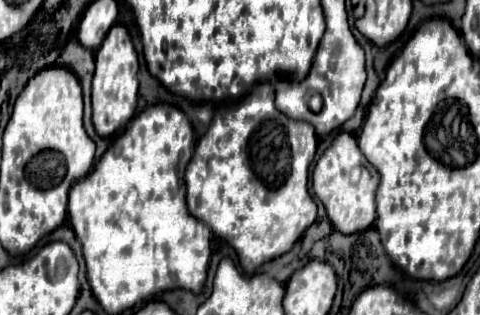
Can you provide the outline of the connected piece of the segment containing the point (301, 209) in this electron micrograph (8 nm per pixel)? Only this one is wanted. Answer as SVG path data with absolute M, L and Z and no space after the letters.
M258 84L248 96L220 108L208 132L196 144L194 156L186 168L186 204L190 214L204 222L216 238L228 242L246 272L254 272L264 262L270 262L302 238L308 226L316 220L316 204L308 192L308 168L316 154L314 126L290 120L274 106L274 86Z

